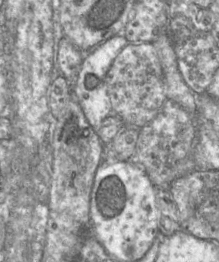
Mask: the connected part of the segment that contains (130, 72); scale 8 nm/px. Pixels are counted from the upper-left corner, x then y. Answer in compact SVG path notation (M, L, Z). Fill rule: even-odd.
M128 43L114 59L105 82L112 114L121 117L126 126L140 129L155 118L167 100L163 69L153 43Z

